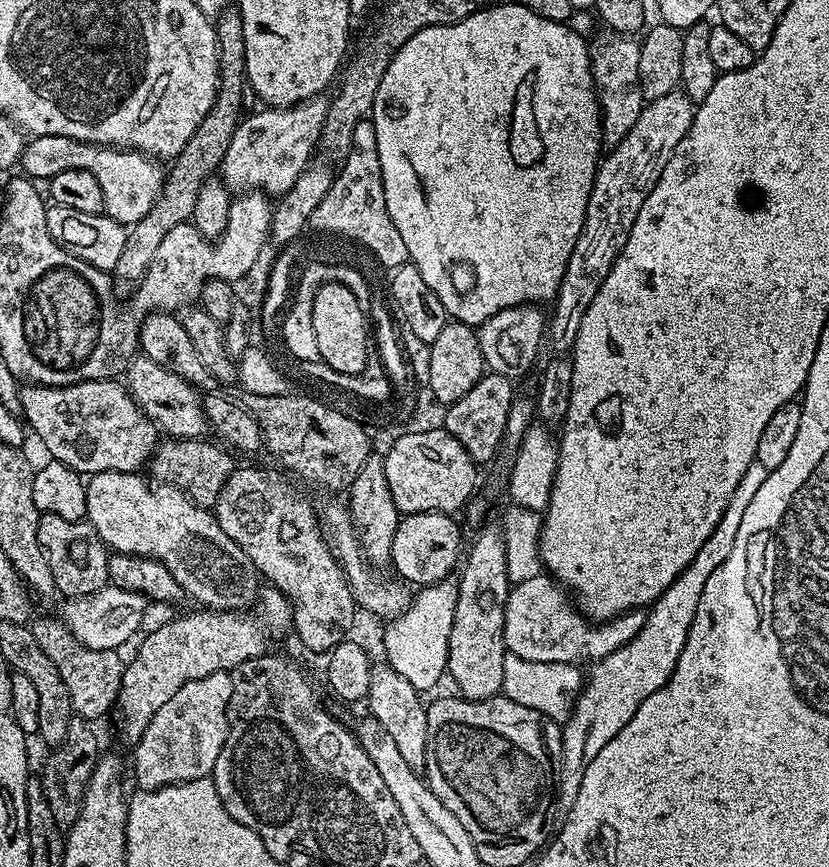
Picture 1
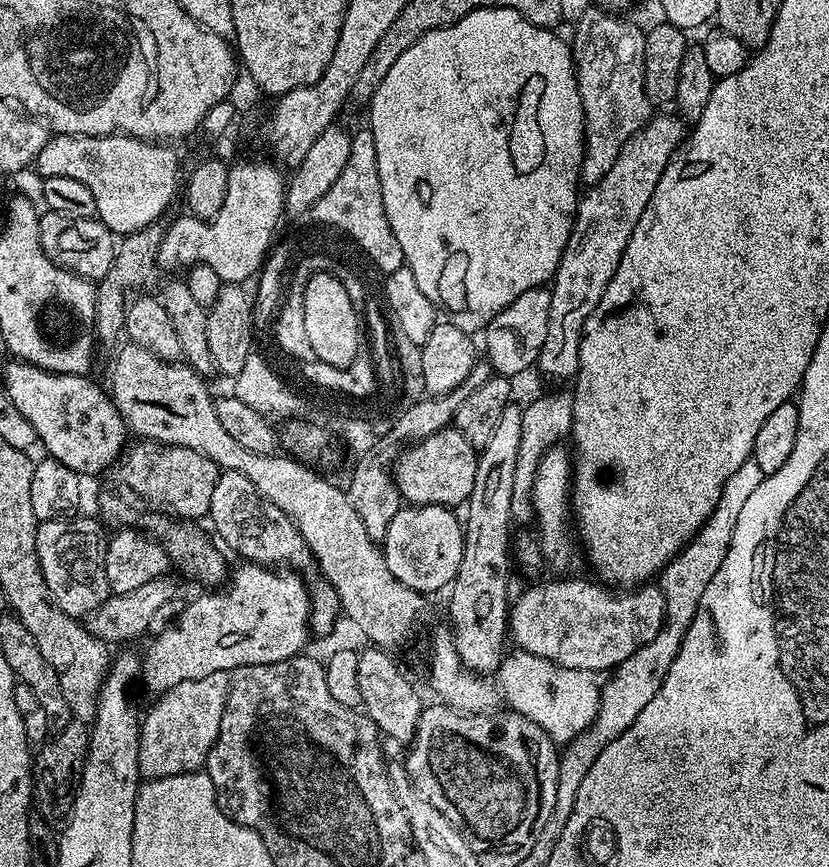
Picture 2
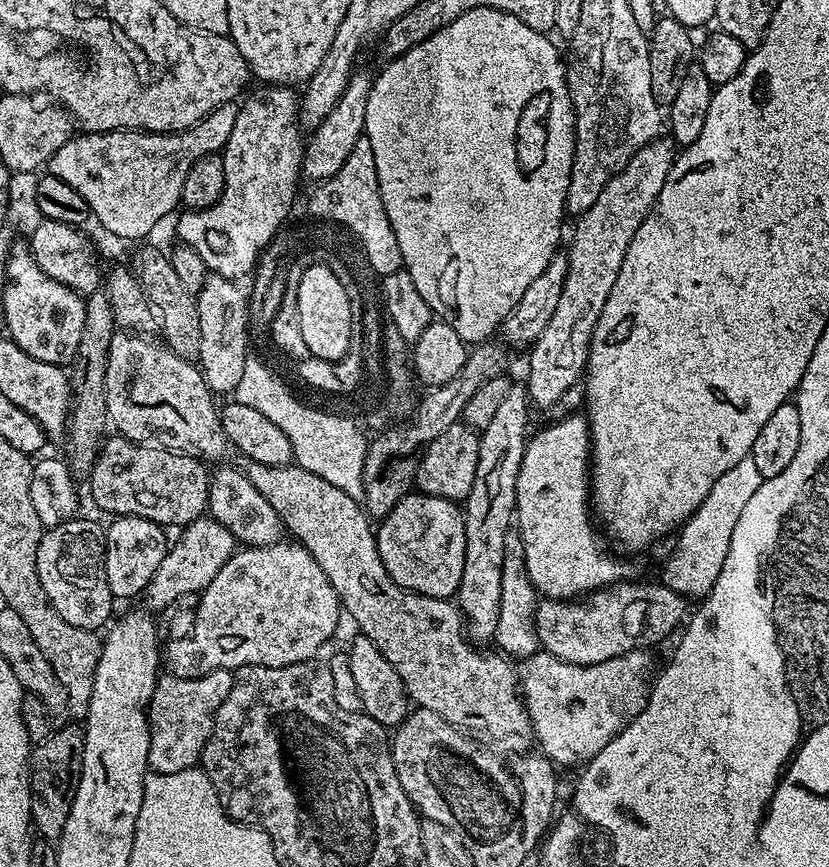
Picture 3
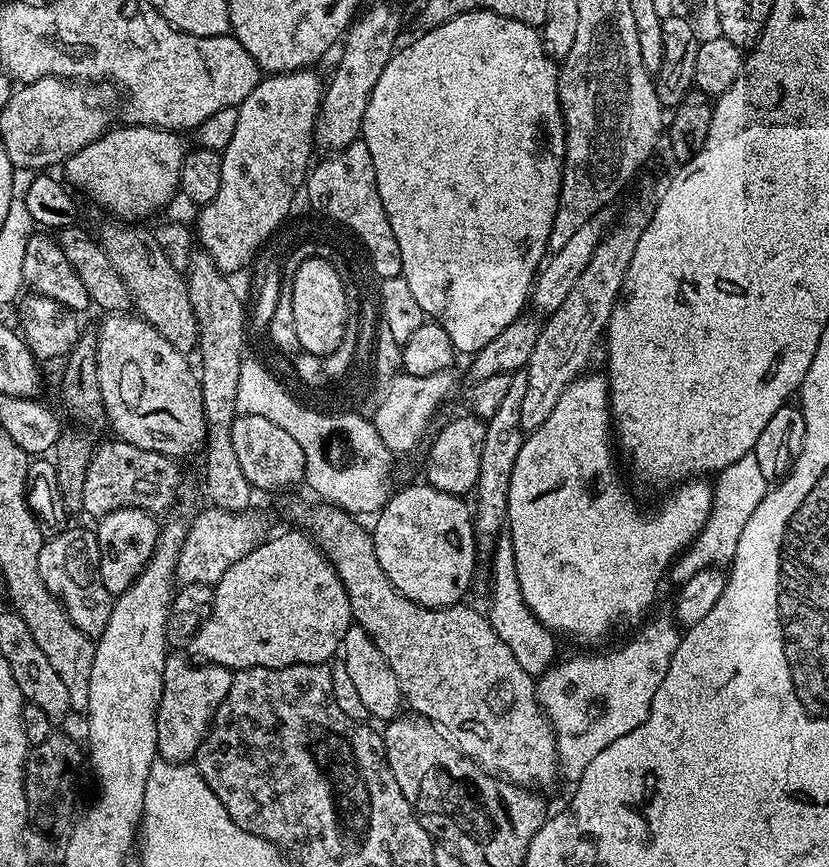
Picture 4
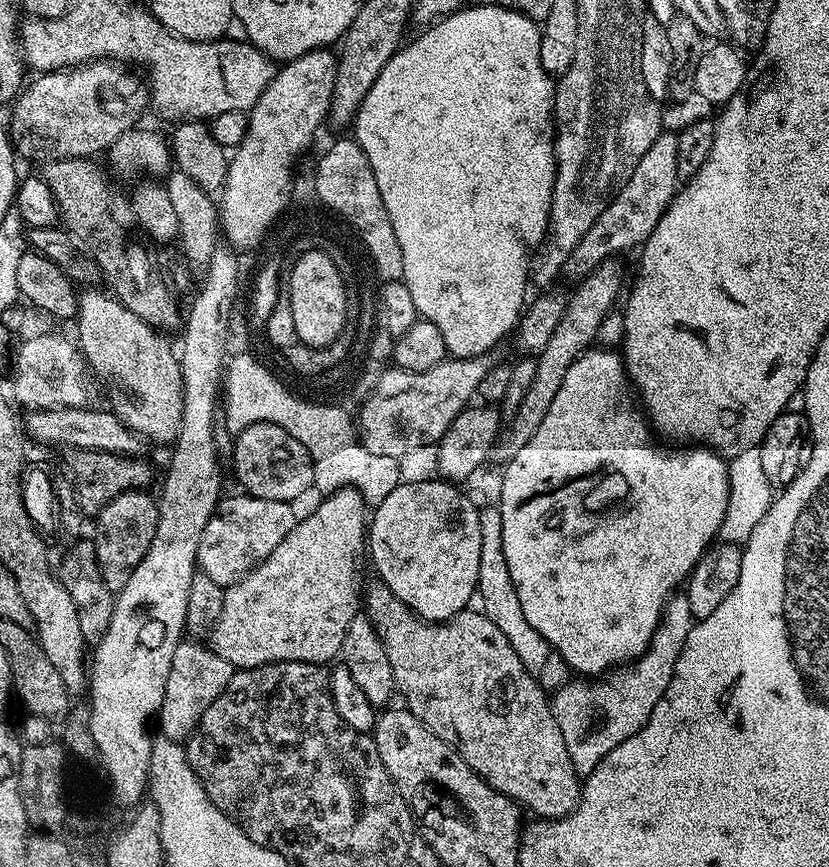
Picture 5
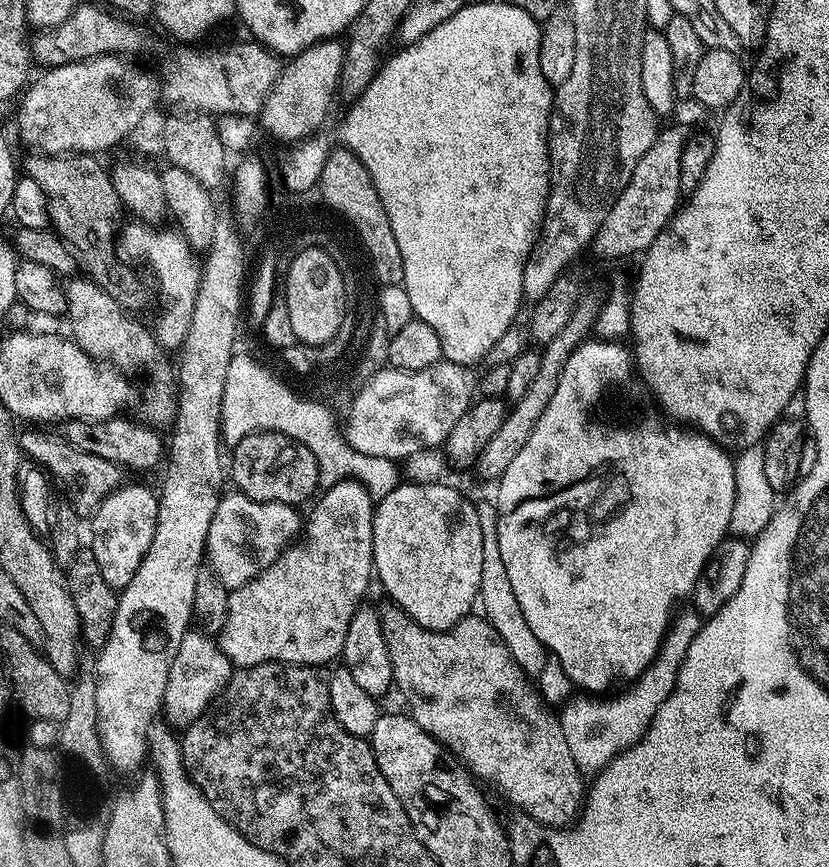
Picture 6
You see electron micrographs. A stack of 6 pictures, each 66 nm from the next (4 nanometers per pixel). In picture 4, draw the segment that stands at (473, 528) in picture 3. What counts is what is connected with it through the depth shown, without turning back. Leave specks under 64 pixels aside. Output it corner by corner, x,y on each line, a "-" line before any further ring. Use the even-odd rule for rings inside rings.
526,371
510,375
510,387
498,410
486,421
486,442
482,442
482,466
478,470
478,482
474,489
474,523
476,525
476,555
480,558
491,557
495,550
497,536
506,528
508,518
508,491
510,490
511,471
515,459
525,441
526,433
520,426
522,418
522,398
526,394

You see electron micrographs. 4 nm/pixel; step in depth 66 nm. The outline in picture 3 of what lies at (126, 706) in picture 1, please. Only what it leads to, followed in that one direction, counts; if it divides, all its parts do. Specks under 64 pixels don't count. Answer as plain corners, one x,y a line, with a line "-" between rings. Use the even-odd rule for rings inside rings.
281,542
254,548
241,547
232,553
214,574
214,582
199,593
194,630
186,638
167,641
162,660
167,671
182,678
198,678
219,668
235,670
243,664
258,666
290,666
294,662
315,660
321,654
320,647
336,632
342,617
342,605
330,578
322,574
322,566
299,542

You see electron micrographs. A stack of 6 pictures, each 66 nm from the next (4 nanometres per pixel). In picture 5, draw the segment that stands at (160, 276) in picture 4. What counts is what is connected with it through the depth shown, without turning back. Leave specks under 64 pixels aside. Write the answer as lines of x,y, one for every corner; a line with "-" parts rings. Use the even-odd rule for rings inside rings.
75,156
69,160
50,160
43,165
42,175
46,186
50,186
50,194
56,199
59,223
71,232
77,245
100,267
103,283
109,284
111,295
153,328
165,330
176,316
176,296
160,277
151,254
124,241
128,227
134,224
129,197
123,196
108,182
96,162
92,158

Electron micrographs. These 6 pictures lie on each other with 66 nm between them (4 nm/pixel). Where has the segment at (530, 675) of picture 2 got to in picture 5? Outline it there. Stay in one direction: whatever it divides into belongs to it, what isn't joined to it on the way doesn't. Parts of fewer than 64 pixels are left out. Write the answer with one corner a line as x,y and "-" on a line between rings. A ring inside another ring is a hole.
677,590
664,604
664,612
647,650
639,660
610,672
599,680
576,679
564,685
551,699
552,713
570,754
577,775
587,776
615,746
621,745
646,724
654,706
669,688
674,666
685,646
695,616
690,610
689,596

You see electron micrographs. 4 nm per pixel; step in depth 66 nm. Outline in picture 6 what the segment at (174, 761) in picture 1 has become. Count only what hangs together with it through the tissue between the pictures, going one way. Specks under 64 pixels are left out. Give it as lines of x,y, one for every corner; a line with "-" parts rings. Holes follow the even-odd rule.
203,630
188,631
182,638
182,646
178,646
178,654
174,654
164,691
162,712
173,729
183,730
203,716
209,704
228,685
233,671
232,661
209,633

